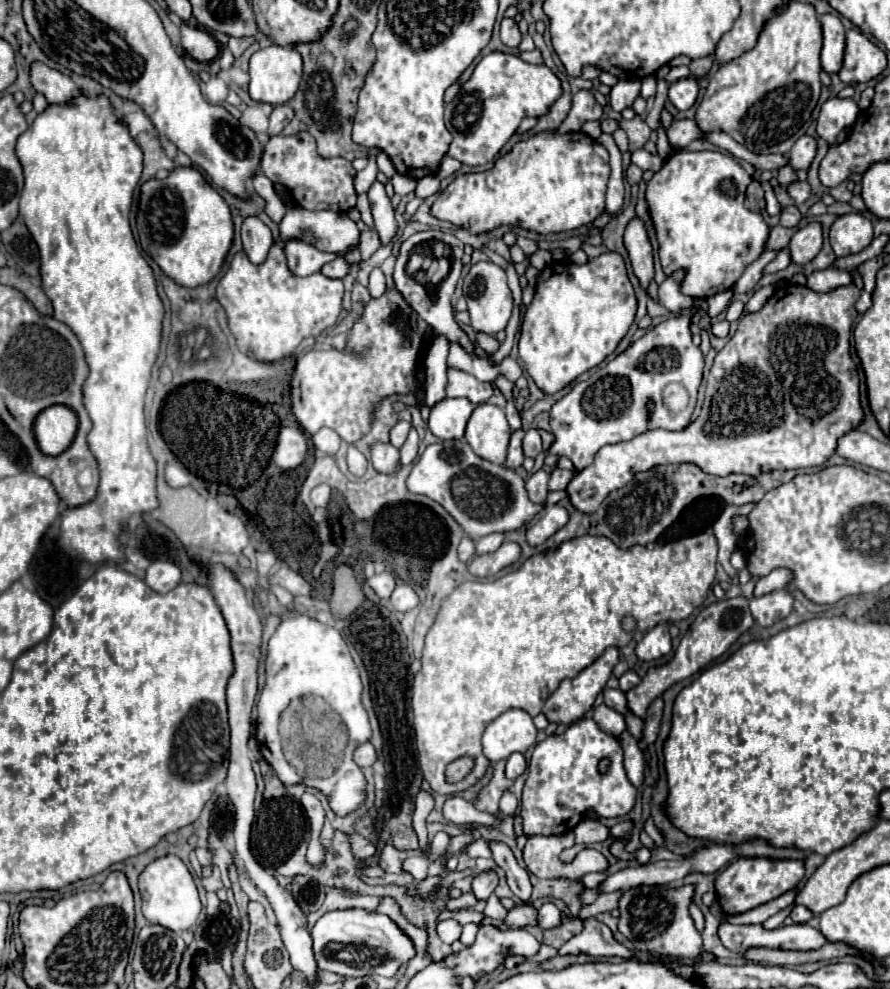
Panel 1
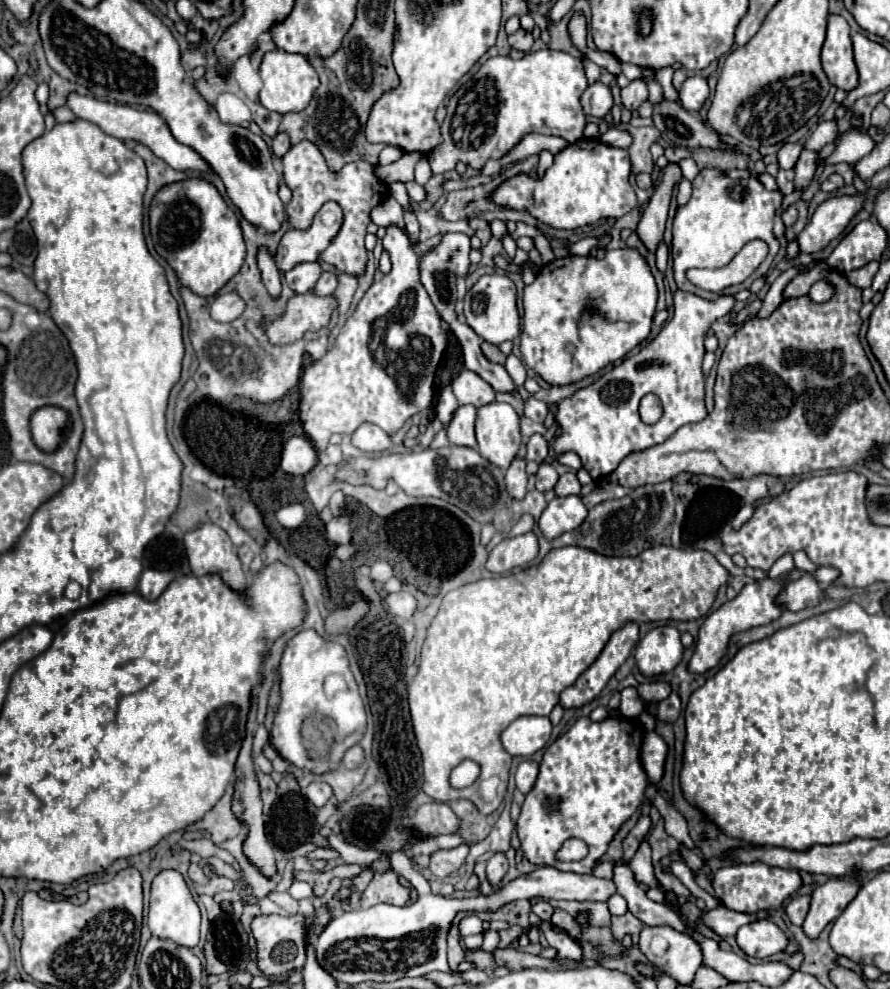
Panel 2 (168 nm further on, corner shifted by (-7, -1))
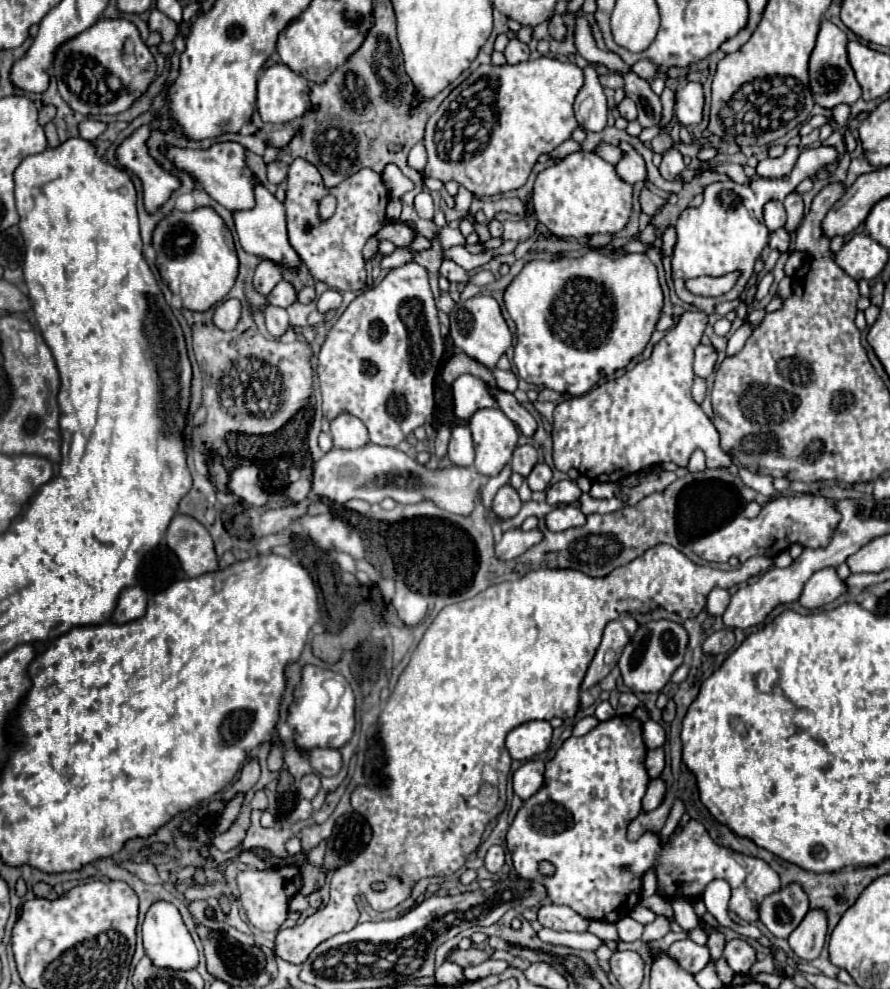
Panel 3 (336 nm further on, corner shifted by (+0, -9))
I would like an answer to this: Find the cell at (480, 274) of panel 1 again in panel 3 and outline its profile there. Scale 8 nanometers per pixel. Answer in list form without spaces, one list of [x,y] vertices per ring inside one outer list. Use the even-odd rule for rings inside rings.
[[[474,295],[466,301],[458,301],[450,313],[450,337],[454,345],[460,347],[466,355],[490,369],[494,369],[496,361],[512,345],[510,329],[502,317],[498,301],[492,295]]]

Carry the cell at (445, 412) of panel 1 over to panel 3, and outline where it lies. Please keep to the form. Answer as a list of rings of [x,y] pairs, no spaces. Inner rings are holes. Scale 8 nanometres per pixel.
[[[468,425],[452,427],[448,457],[454,465],[462,465],[462,467],[470,467],[474,463],[474,445],[472,445],[472,435]]]

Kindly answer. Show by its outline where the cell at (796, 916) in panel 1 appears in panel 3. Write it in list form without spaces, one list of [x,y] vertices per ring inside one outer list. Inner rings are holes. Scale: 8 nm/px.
[[[792,883],[768,895],[760,905],[760,921],[776,935],[788,937],[808,913],[808,897],[800,885]]]

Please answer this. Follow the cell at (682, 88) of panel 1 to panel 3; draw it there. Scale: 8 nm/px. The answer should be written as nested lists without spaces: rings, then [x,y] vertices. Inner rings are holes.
[[[688,81],[676,93],[676,117],[682,125],[698,125],[702,121],[704,89],[700,83]]]

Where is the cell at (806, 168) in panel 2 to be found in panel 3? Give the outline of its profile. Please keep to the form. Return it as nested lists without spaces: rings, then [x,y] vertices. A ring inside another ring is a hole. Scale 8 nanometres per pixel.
[[[792,191],[786,199],[784,199],[784,207],[786,207],[786,213],[788,213],[788,221],[786,221],[786,229],[790,233],[796,231],[796,227],[800,225],[802,217],[804,217],[804,203],[802,203],[802,197],[798,191]]]

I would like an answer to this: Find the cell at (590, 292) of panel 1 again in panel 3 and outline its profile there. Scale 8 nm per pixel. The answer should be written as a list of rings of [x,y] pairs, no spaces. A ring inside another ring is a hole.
[[[592,251],[578,259],[534,259],[524,265],[504,291],[506,309],[514,319],[518,333],[518,343],[514,347],[516,371],[524,381],[538,387],[582,395],[596,385],[602,373],[610,375],[616,369],[626,367],[630,359],[644,351],[660,317],[662,301],[656,267],[644,253],[626,253],[612,259]]]

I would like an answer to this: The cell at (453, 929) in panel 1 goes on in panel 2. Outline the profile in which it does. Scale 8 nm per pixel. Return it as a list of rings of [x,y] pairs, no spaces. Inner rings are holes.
[[[469,915],[461,921],[459,925],[461,929],[461,935],[467,937],[467,935],[477,935],[477,933],[483,933],[483,921],[477,917],[477,915]]]

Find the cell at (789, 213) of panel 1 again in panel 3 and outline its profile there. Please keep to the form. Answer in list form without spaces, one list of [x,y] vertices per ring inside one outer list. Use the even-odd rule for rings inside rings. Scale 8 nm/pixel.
[[[770,201],[766,207],[764,207],[764,223],[770,231],[776,231],[776,229],[782,229],[786,225],[786,209],[780,201]]]

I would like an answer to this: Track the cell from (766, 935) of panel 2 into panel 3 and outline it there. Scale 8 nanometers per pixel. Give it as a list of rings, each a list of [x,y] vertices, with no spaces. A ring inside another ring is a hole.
[[[732,939],[726,943],[724,957],[734,973],[748,973],[756,961],[756,949],[744,939]]]

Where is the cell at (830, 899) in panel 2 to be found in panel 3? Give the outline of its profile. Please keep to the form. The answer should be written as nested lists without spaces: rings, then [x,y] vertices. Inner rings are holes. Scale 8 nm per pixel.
[[[810,909],[806,913],[806,917],[802,919],[802,923],[790,933],[788,943],[800,959],[812,961],[820,955],[820,951],[824,947],[826,931],[828,931],[826,915],[822,915],[822,911]]]

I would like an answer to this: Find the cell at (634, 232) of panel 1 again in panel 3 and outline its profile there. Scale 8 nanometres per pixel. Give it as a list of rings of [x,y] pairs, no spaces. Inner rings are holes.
[[[668,149],[664,153],[664,159],[660,163],[660,175],[666,179],[666,181],[680,181],[680,175],[684,173],[686,169],[686,163],[682,161],[682,155],[678,149]]]

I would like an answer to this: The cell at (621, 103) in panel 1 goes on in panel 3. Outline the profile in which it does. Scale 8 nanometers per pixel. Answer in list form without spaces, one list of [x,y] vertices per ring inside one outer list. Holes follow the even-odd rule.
[[[624,97],[624,99],[618,103],[618,111],[620,111],[620,115],[622,115],[626,121],[636,119],[636,105],[634,105],[632,99],[626,99],[626,97]]]

